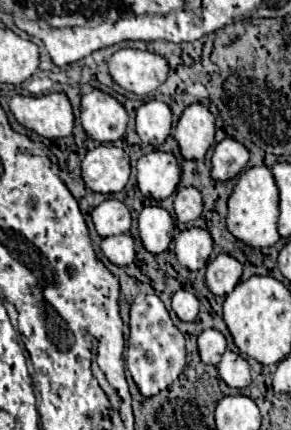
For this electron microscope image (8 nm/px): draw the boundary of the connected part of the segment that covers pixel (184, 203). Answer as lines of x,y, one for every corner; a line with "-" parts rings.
181,187
175,195
175,217
181,221
181,223
189,223
189,221
195,221
201,211
203,211
203,199
201,199
201,193
195,189
195,187

